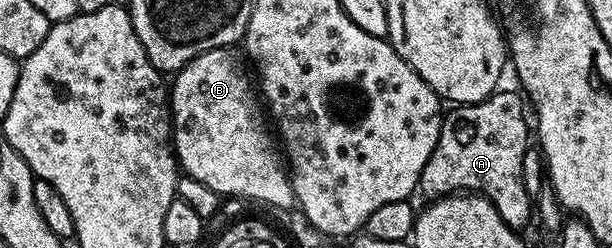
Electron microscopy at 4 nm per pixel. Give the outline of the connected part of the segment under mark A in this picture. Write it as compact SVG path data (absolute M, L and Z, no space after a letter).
M502 90L489 95L483 102L459 104L444 113L439 139L421 172L417 190L427 200L450 196L456 192L482 194L495 205L501 220L505 220L511 230L523 232L531 218L533 222L533 196L523 183L523 157L529 145L527 118L523 115L524 99L519 99L511 90Z

